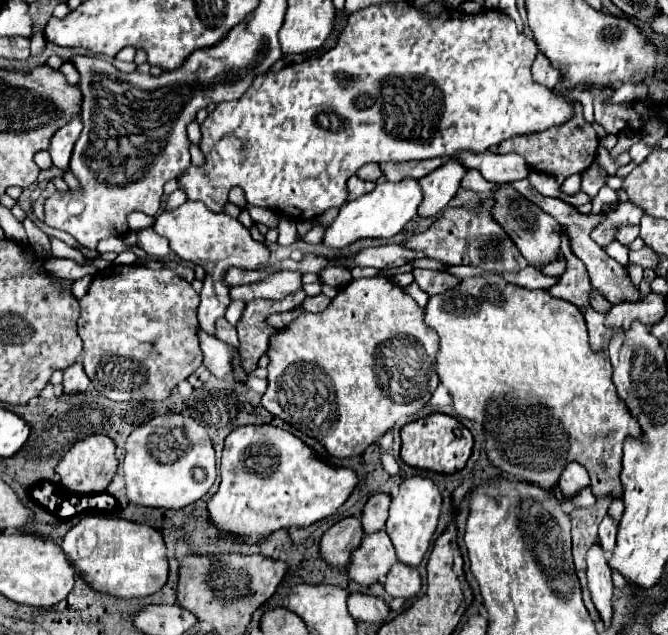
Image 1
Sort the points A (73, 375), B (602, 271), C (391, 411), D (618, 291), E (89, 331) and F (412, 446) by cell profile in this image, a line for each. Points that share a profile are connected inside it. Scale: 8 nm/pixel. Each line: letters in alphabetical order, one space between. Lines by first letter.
A
B D
C
E
F

